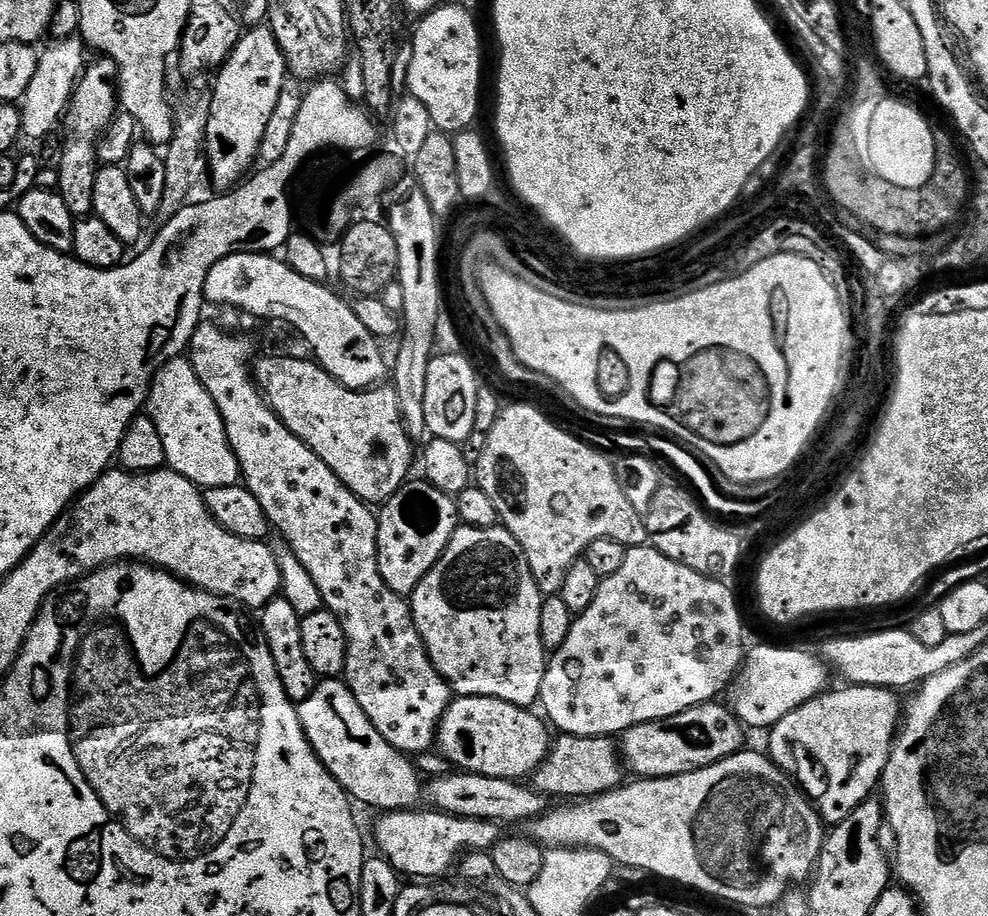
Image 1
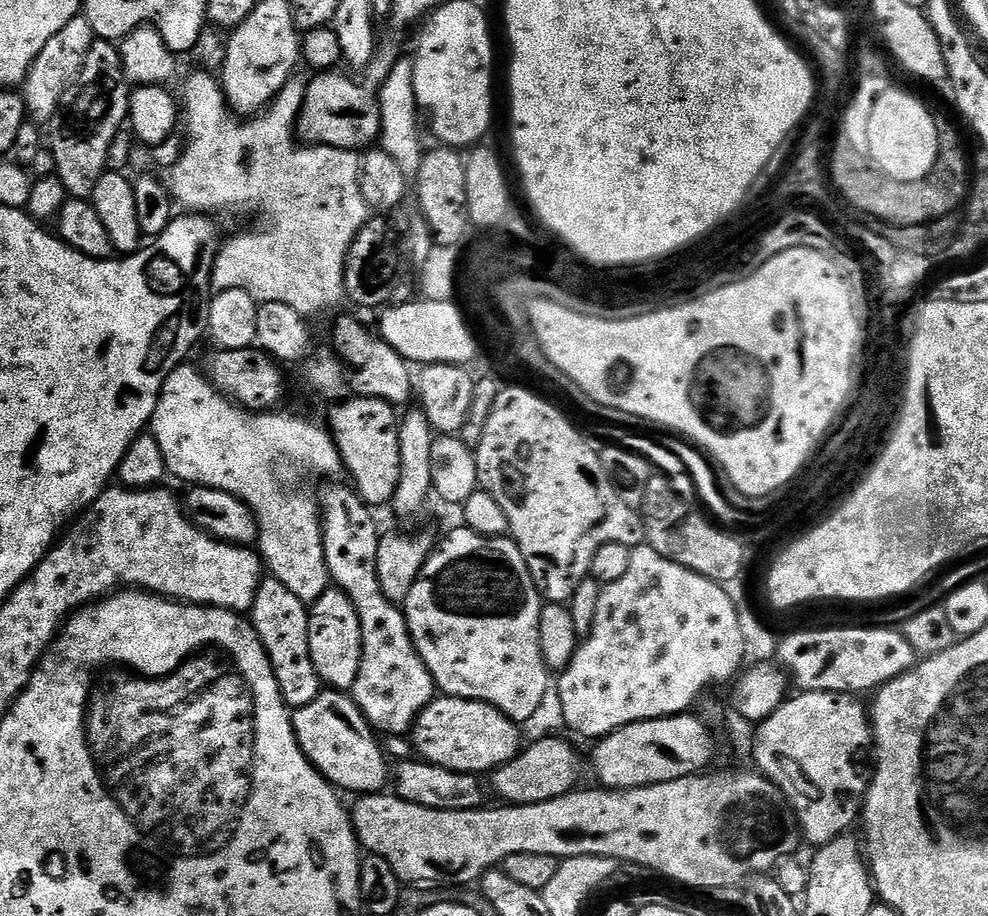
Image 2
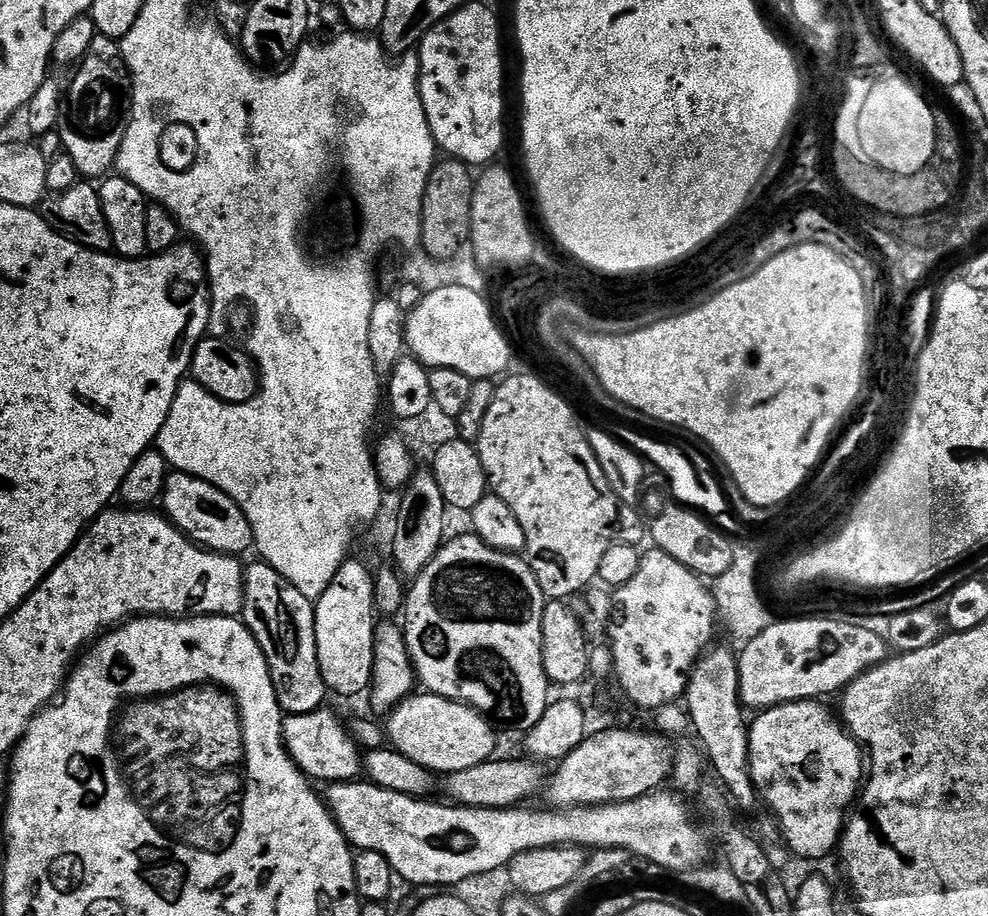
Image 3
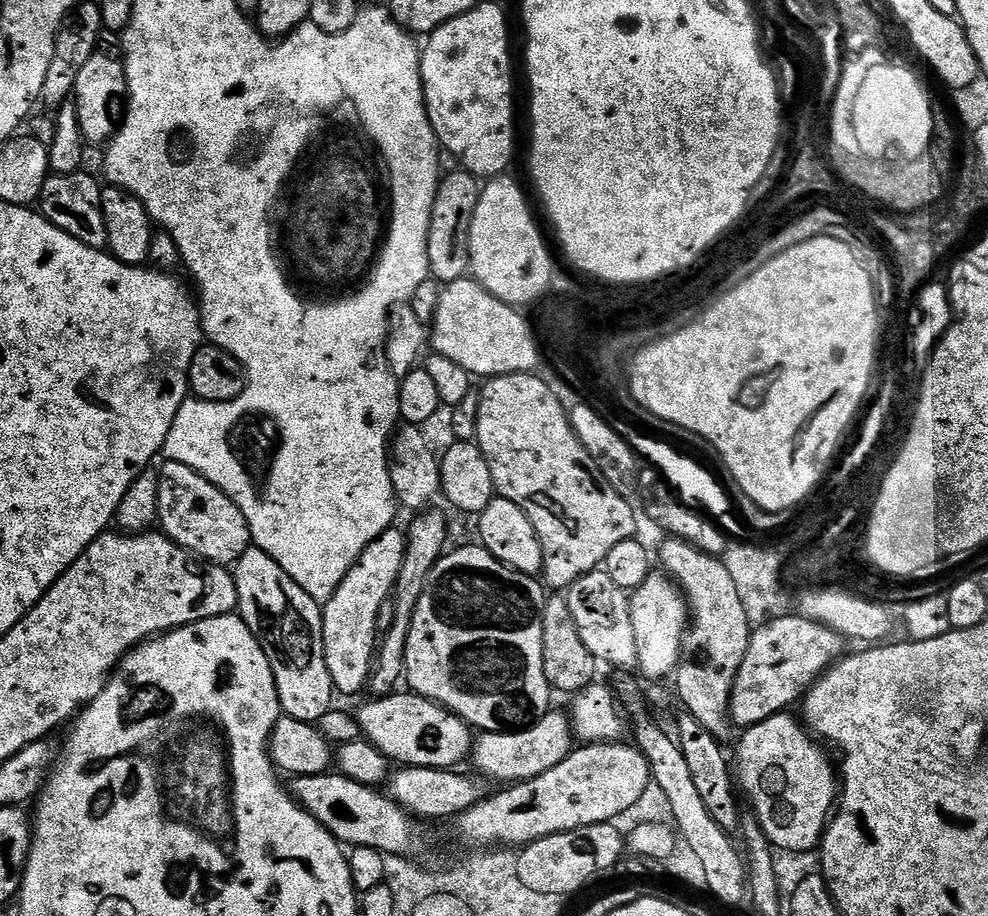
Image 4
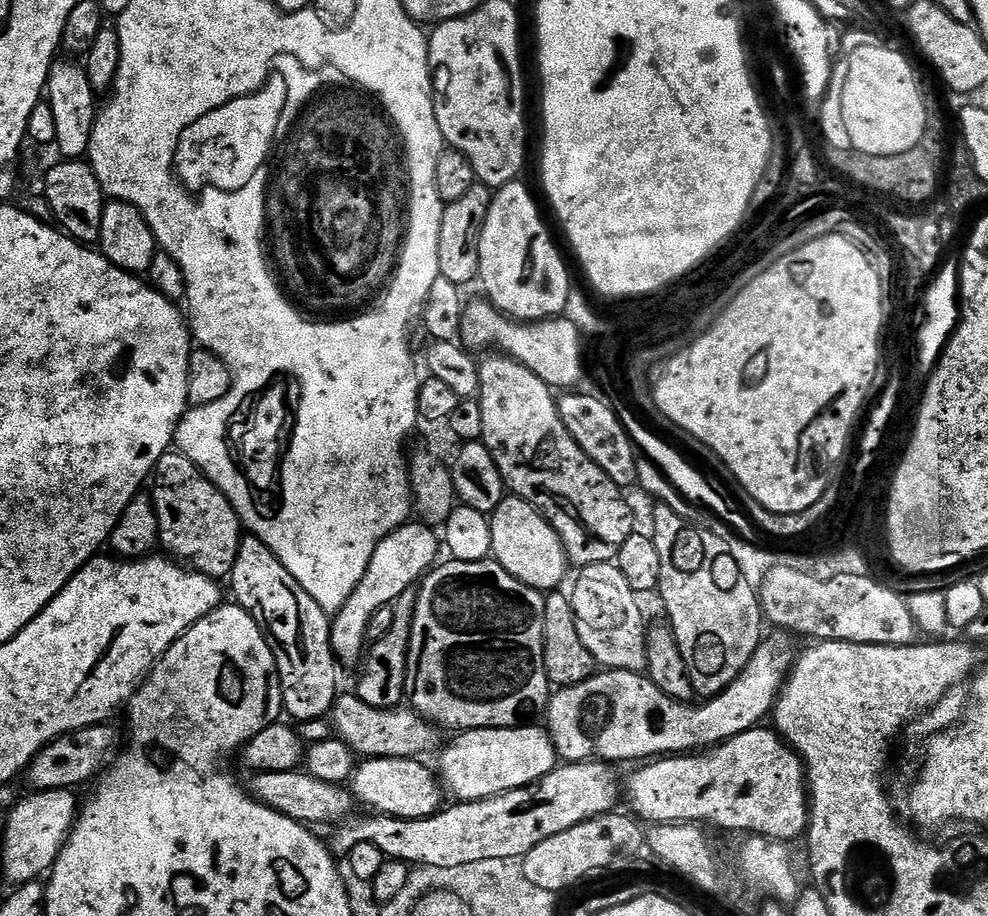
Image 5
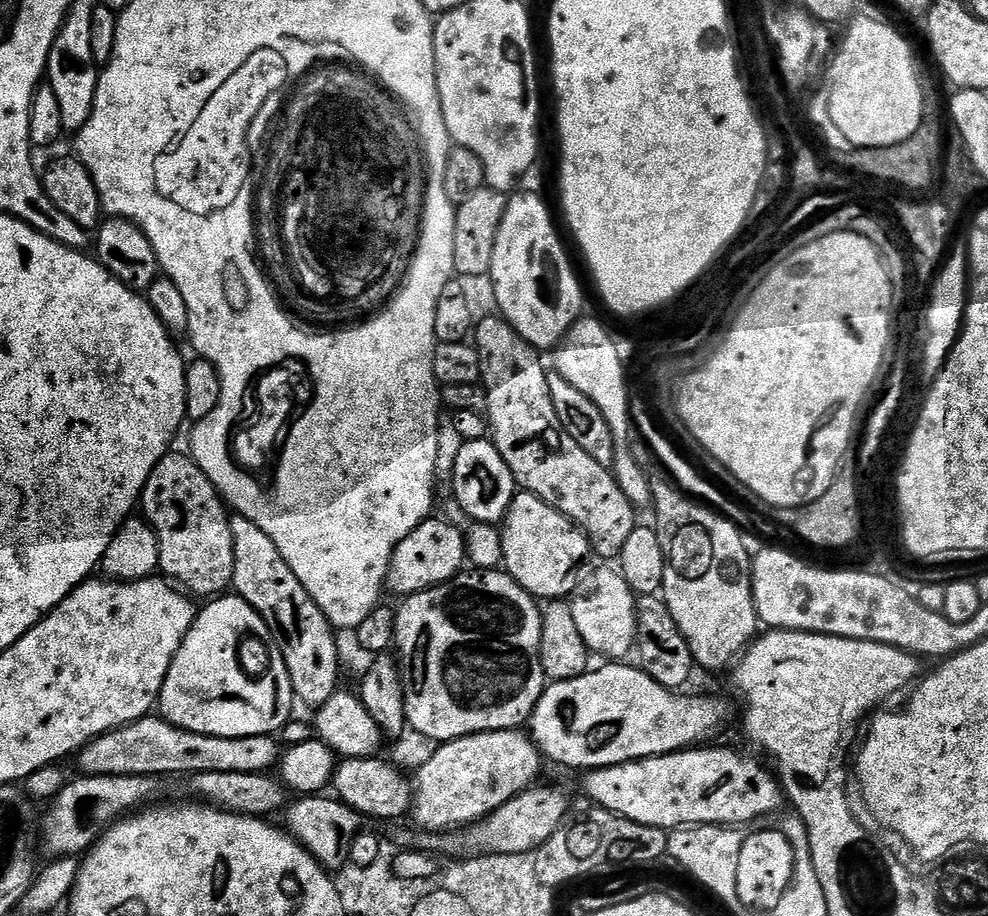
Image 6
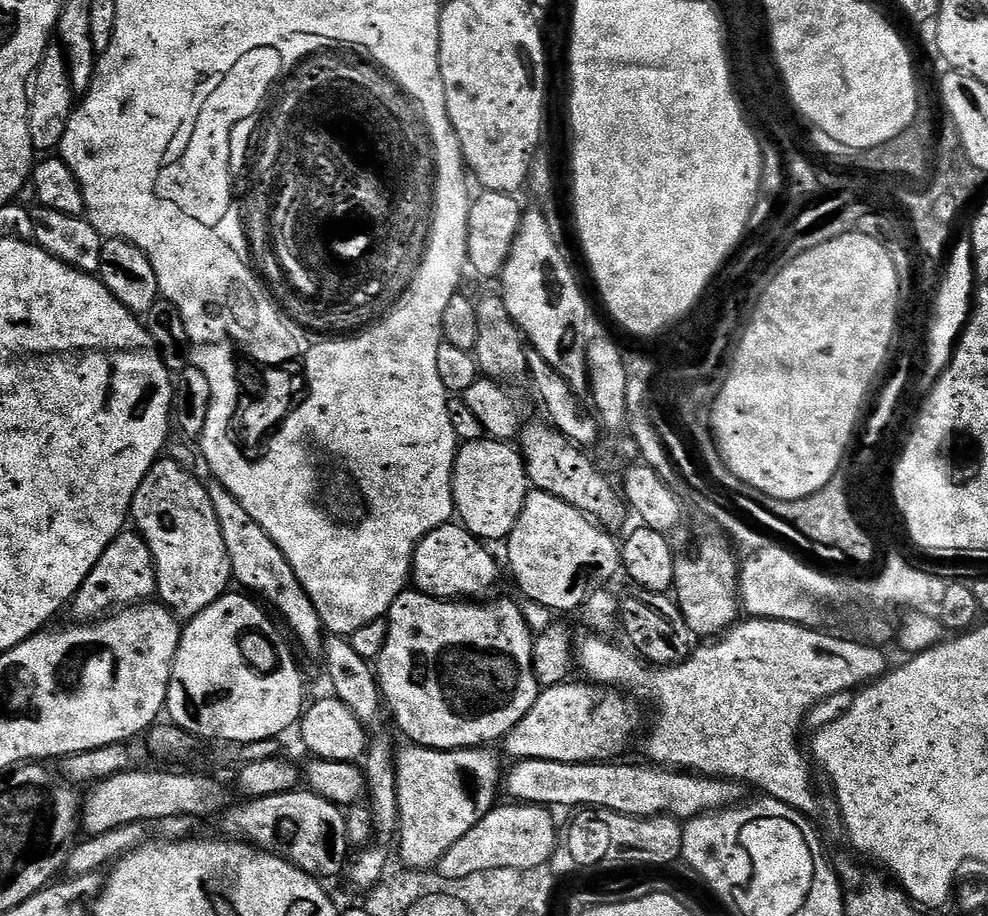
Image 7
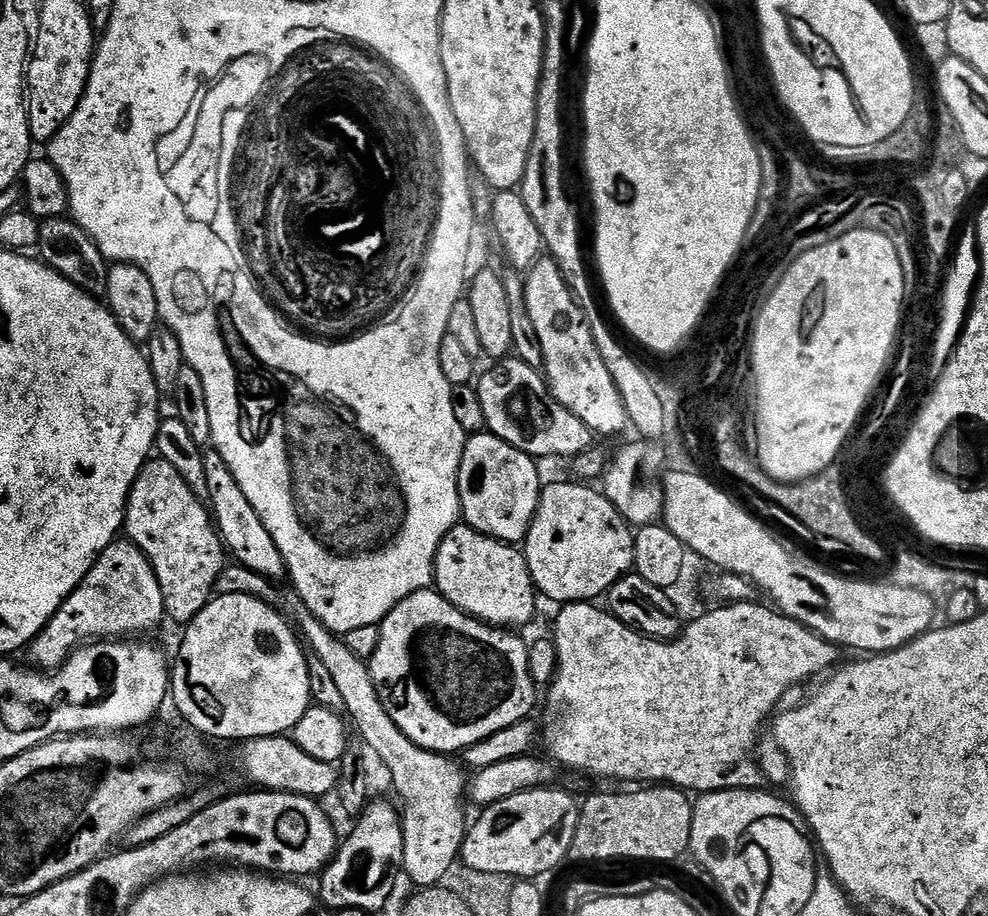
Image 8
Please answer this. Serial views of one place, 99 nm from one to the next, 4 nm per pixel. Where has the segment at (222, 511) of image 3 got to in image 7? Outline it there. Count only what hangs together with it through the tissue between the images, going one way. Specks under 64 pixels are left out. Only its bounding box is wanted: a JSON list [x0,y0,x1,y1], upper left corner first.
[130,458,233,621]

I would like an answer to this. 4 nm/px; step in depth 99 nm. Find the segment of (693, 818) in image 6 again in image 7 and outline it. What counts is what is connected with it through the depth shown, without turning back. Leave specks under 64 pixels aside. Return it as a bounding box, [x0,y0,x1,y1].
[502,760,741,822]

